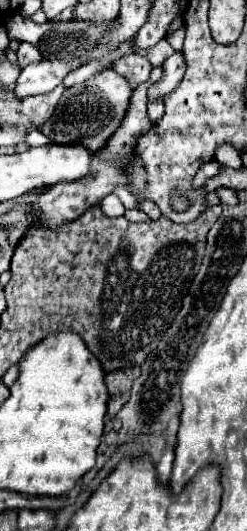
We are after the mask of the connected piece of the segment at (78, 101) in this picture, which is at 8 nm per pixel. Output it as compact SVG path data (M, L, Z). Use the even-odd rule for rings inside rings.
M111 68L97 72L87 82L71 86L63 92L61 104L57 104L57 112L53 112L53 116L41 124L39 132L43 132L55 144L83 144L91 152L97 152L121 124L131 90L131 84Z

